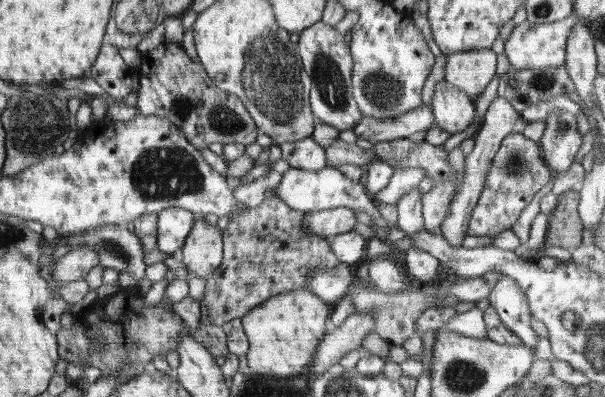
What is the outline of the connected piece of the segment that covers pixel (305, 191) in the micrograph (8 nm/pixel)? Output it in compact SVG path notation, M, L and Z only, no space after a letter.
M326 166L322 170L300 170L290 168L286 171L279 183L275 183L269 195L275 195L283 200L290 208L300 212L328 210L331 208L346 207L368 213L373 221L388 230L393 224L386 222L374 205L374 200L368 195L365 186L360 182L352 181L337 167Z

